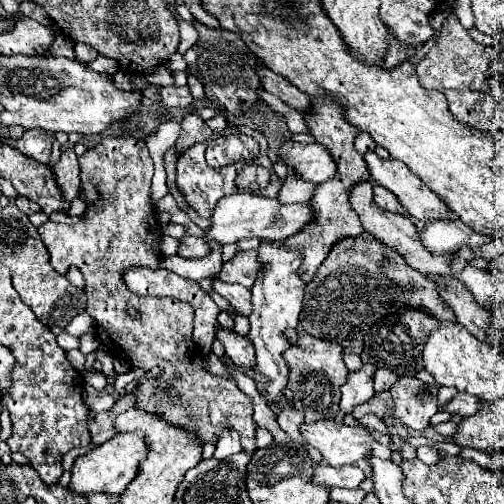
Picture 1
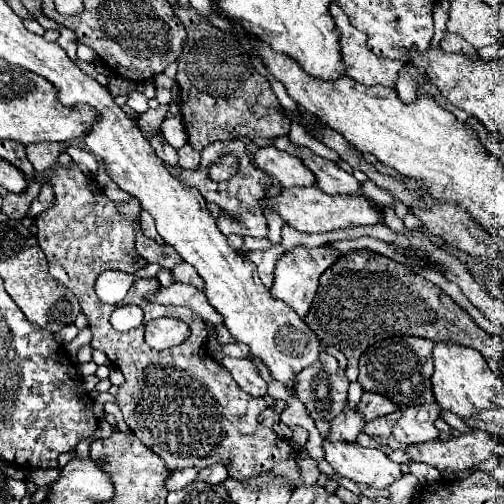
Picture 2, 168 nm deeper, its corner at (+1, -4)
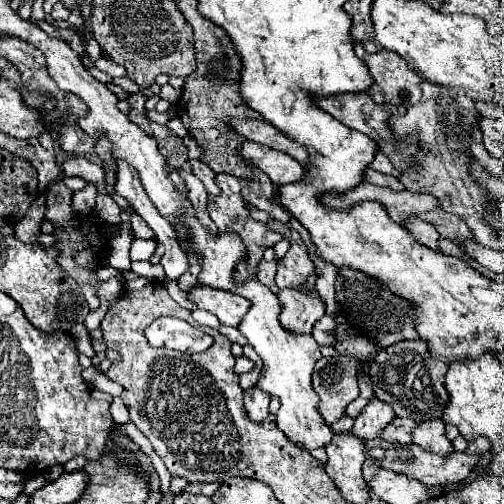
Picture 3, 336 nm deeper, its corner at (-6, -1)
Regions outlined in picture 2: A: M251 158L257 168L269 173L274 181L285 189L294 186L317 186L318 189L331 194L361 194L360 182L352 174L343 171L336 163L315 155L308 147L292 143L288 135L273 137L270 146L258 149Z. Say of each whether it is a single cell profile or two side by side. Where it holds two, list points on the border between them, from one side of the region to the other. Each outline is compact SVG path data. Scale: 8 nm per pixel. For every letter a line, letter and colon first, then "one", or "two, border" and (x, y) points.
A: two, border (271, 145), (274, 145), (279, 150), (295, 154), (313, 174), (315, 185)

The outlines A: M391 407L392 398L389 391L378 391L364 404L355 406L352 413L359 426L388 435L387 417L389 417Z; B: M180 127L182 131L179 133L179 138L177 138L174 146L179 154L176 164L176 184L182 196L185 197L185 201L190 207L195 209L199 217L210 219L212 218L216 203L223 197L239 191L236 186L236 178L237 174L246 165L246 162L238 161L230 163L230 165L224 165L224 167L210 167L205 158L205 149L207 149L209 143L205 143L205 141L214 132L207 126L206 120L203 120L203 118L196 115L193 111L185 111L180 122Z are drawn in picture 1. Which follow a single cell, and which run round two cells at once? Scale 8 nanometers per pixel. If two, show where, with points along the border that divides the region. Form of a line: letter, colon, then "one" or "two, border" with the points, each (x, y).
A: two, border (357, 419), (369, 412), (373, 412), (386, 419)
B: two, border (204, 141), (195, 142), (179, 154)

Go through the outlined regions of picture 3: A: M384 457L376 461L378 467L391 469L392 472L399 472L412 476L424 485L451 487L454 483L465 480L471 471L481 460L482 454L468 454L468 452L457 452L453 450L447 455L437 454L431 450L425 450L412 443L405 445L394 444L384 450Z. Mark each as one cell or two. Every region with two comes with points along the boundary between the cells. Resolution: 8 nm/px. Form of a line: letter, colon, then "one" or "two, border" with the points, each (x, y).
A: one

